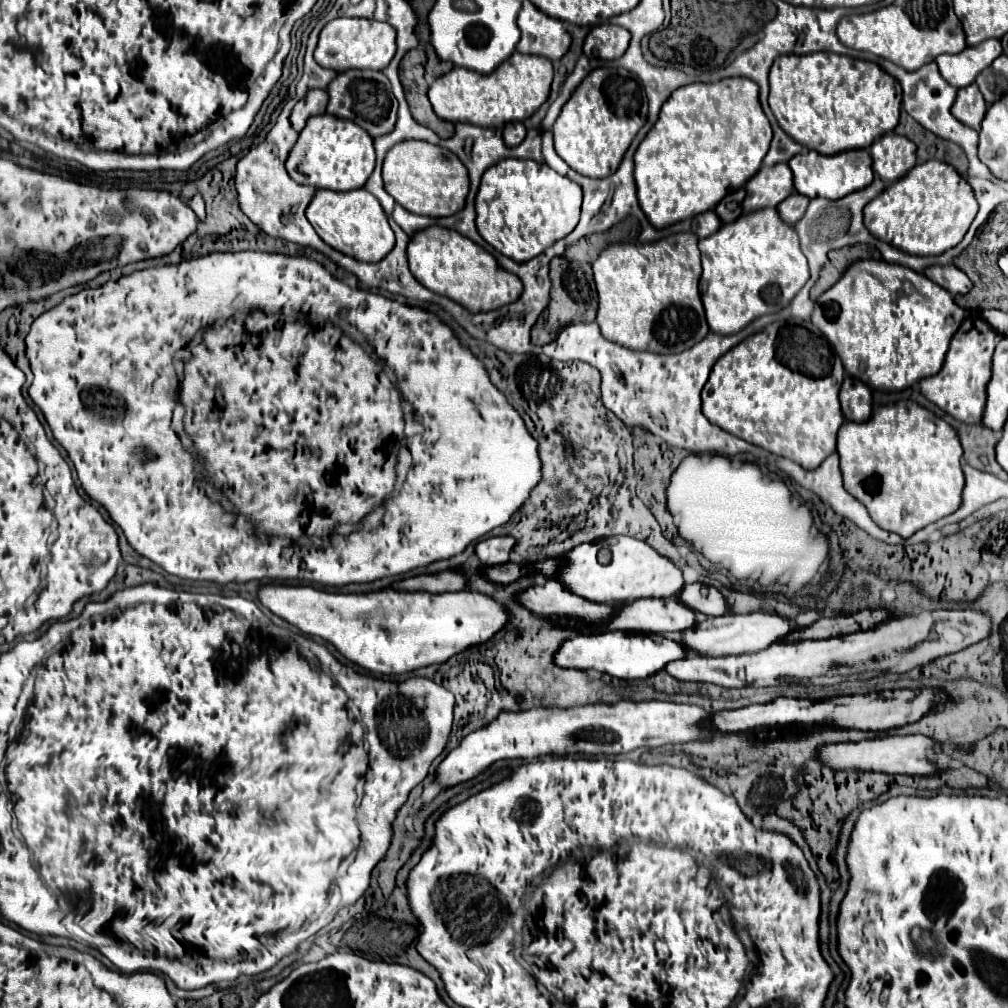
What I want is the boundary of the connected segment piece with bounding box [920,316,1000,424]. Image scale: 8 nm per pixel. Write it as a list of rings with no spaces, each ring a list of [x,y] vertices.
[[[982,316],[966,318],[966,322],[962,322],[958,332],[950,340],[950,348],[946,352],[940,372],[930,378],[920,380],[922,394],[930,402],[940,406],[944,412],[954,416],[956,420],[966,422],[966,424],[978,424],[982,420],[982,410],[984,410],[984,402],[986,402],[986,384],[992,374],[990,372],[992,352],[994,352],[998,340],[1000,340],[998,334]]]

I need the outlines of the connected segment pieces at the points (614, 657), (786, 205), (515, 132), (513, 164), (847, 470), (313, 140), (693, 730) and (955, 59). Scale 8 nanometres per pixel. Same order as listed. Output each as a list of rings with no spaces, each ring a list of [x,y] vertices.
[[[602,632],[602,634],[574,634],[562,642],[562,646],[556,650],[554,664],[560,668],[576,668],[576,670],[598,670],[602,674],[610,674],[624,680],[636,680],[636,678],[648,678],[654,672],[662,670],[668,662],[684,658],[688,652],[680,642],[674,642],[670,638],[658,636],[658,634],[646,634],[646,632]]]
[[[792,192],[786,200],[782,200],[778,204],[778,212],[780,212],[780,216],[786,224],[796,224],[804,216],[804,212],[808,208],[808,202],[810,200],[806,196],[800,196],[798,192]]]
[[[510,122],[510,124],[504,126],[504,142],[506,142],[506,146],[510,146],[510,148],[518,146],[524,140],[524,136],[526,136],[526,128],[524,128],[522,122]]]
[[[504,158],[492,164],[482,176],[476,194],[476,228],[500,254],[514,262],[528,262],[576,228],[580,220],[580,204],[580,186],[554,172],[548,164]]]
[[[898,400],[878,406],[866,422],[842,424],[838,432],[836,452],[840,456],[844,488],[856,500],[860,500],[868,508],[872,520],[888,532],[896,532],[902,538],[910,538],[920,528],[940,520],[942,516],[952,514],[960,506],[964,474],[960,468],[962,446],[956,436],[956,430],[914,400]]]
[[[330,114],[308,118],[308,124],[300,132],[298,142],[286,160],[286,170],[298,184],[326,188],[326,190],[356,190],[362,188],[374,170],[374,146],[366,130],[352,120],[342,120]]]
[[[620,700],[614,704],[598,702],[574,708],[532,708],[526,712],[502,712],[488,726],[468,734],[444,758],[436,770],[436,782],[442,788],[460,784],[478,776],[484,768],[506,758],[536,760],[550,754],[626,754],[636,748],[658,748],[664,744],[712,740],[712,714],[700,706],[662,700]]]
[[[990,38],[978,46],[966,46],[960,54],[942,54],[936,58],[942,78],[954,88],[966,88],[976,76],[1002,54],[1000,40]]]

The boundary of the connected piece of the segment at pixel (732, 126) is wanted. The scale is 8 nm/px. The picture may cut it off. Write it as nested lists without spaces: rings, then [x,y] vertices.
[[[724,78],[714,84],[694,82],[678,88],[660,110],[658,122],[634,152],[634,176],[638,176],[636,188],[640,208],[654,228],[664,228],[714,208],[726,194],[742,188],[744,182],[760,170],[770,140],[772,128],[758,100],[758,84],[750,78]]]

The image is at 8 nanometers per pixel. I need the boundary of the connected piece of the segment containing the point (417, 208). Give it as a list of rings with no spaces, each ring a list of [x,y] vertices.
[[[406,140],[390,148],[384,158],[382,178],[384,190],[394,196],[396,204],[412,214],[430,218],[442,218],[460,212],[468,194],[468,172],[464,164],[450,150],[424,140]]]

